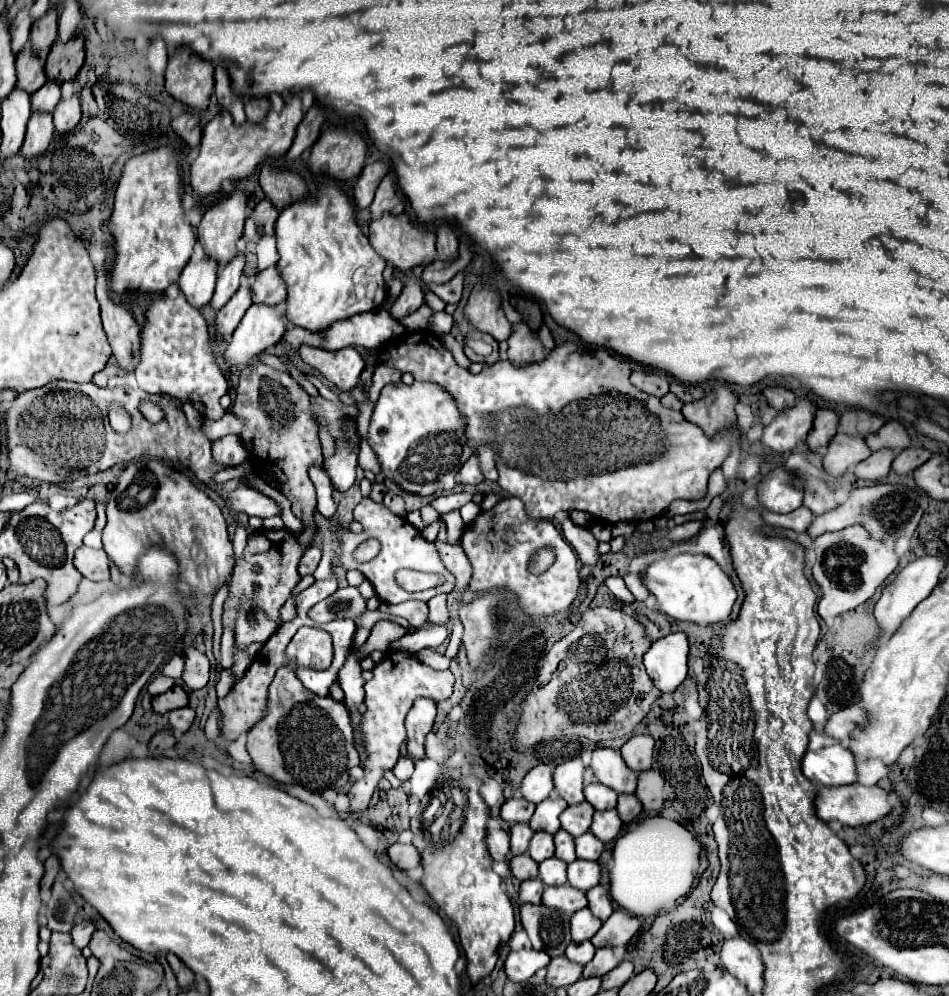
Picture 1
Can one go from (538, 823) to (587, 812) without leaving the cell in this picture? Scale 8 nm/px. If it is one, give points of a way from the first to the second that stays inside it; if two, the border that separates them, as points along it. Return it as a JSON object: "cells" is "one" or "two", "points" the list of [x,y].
{"cells":"two","points":[[561,829],[559,817],[568,806]]}

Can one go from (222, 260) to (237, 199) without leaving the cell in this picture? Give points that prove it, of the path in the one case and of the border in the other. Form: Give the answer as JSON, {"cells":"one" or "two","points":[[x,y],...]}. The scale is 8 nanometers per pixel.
{"cells":"one","points":[[228,230]]}

